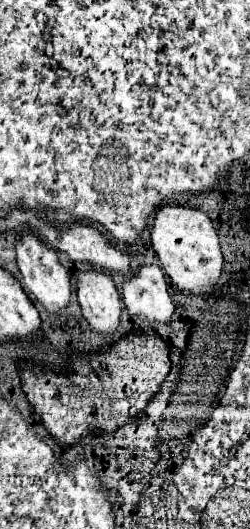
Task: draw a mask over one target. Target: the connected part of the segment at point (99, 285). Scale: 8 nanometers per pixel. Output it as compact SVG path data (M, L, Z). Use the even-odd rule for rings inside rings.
M82 272L78 276L78 302L92 332L102 336L118 334L122 302L110 274Z

